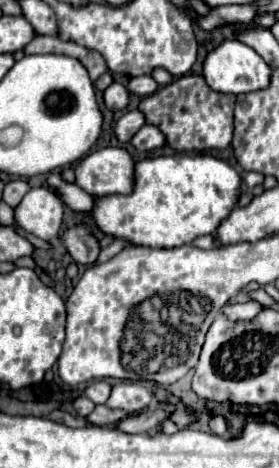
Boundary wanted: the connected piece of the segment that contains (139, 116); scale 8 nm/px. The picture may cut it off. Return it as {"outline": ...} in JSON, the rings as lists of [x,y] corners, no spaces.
{"outline":[[[132,110],[132,112],[126,112],[118,124],[116,124],[116,136],[120,142],[128,142],[142,126],[146,124],[146,118],[140,110]]]}

